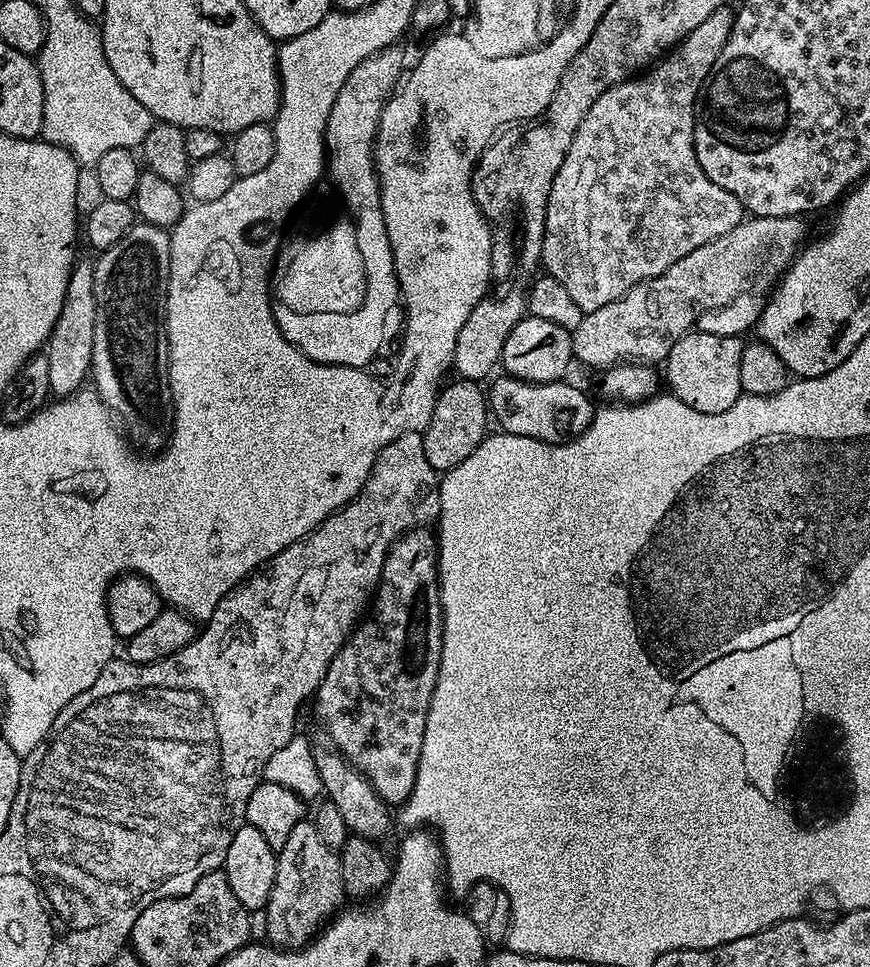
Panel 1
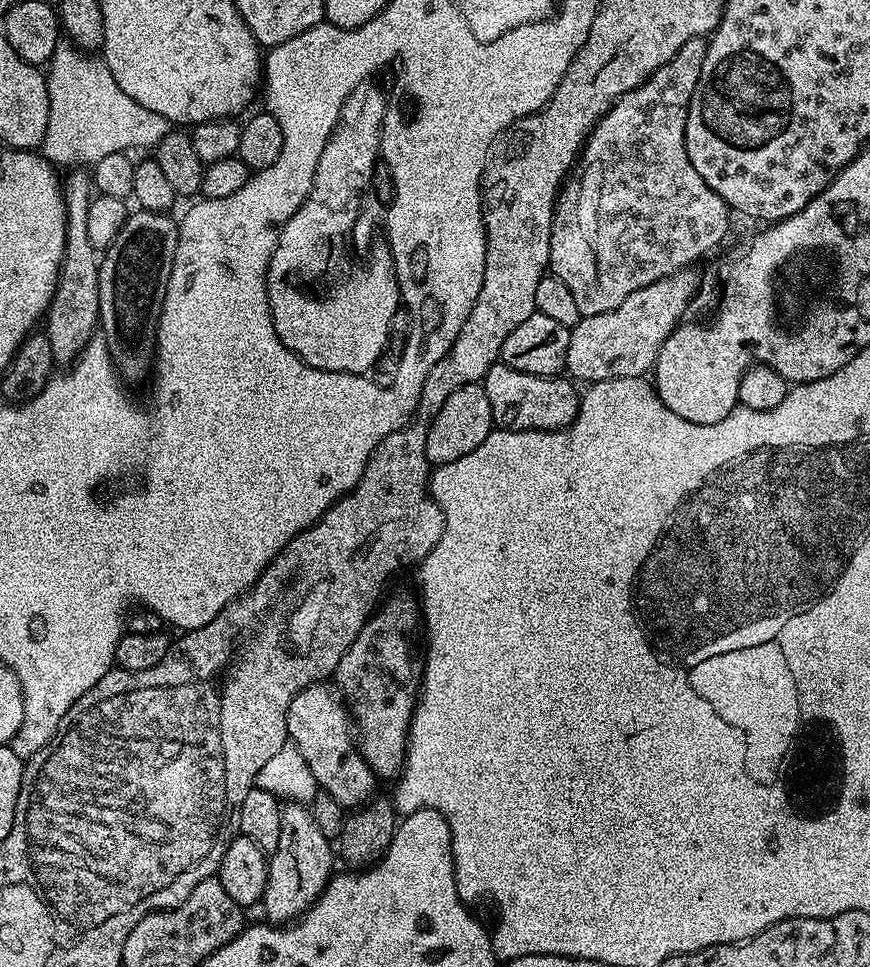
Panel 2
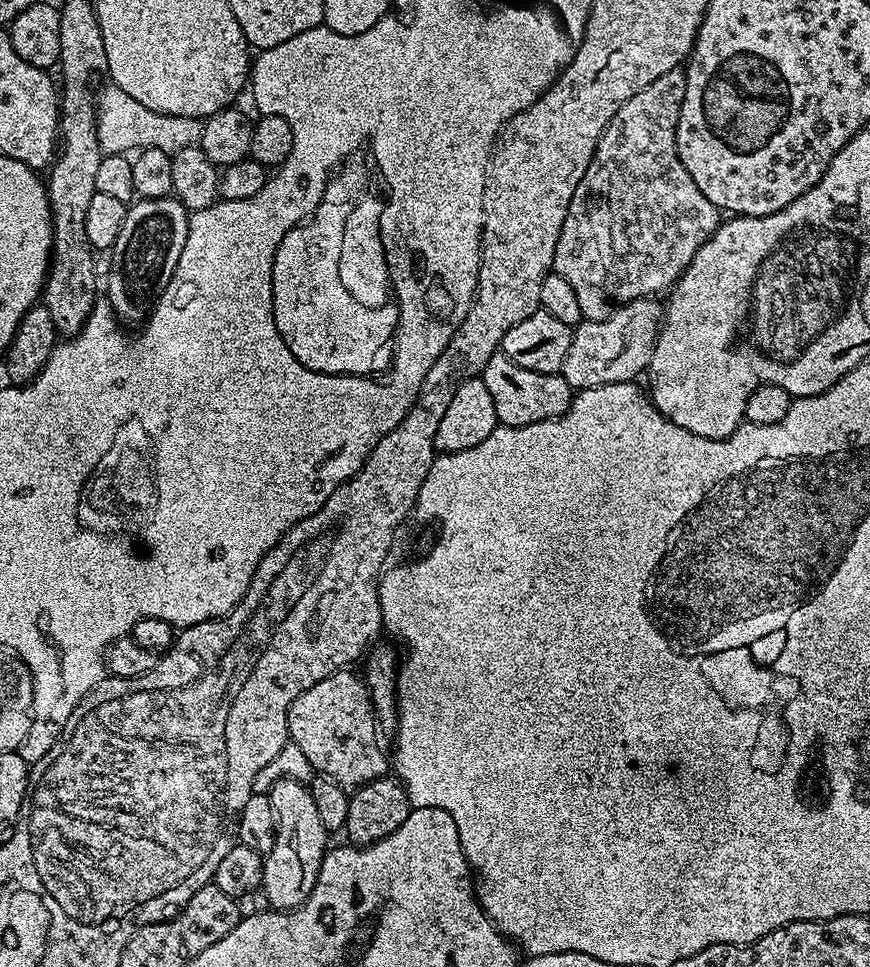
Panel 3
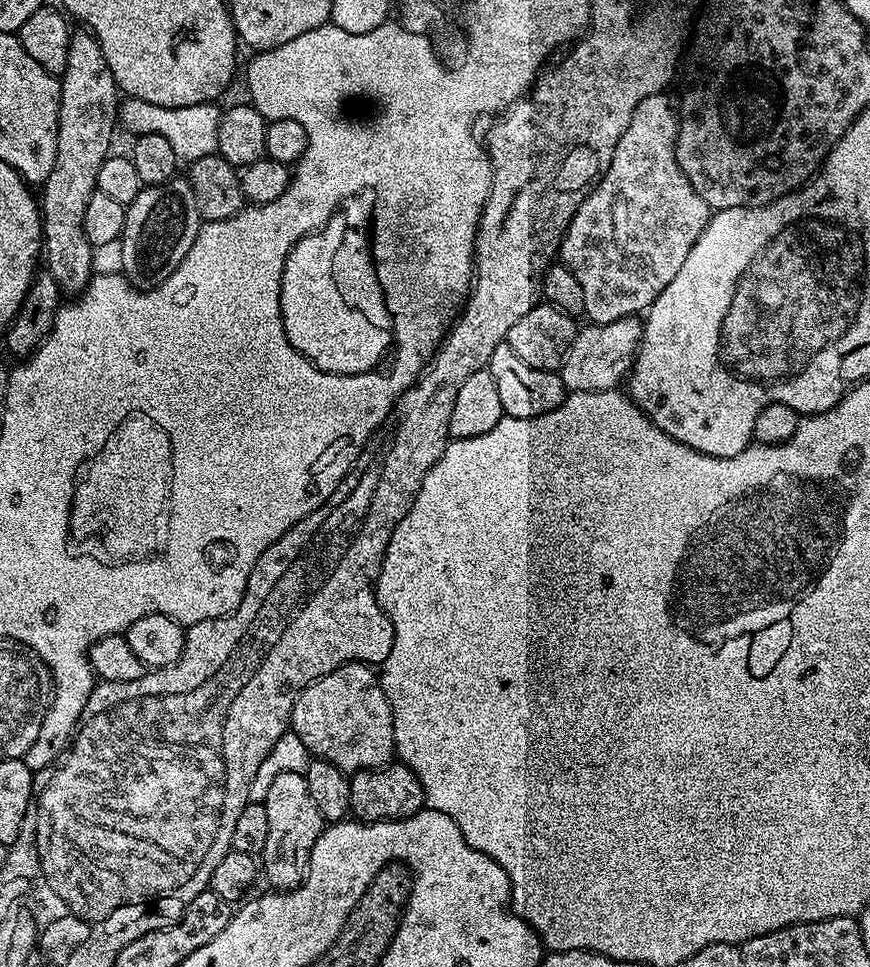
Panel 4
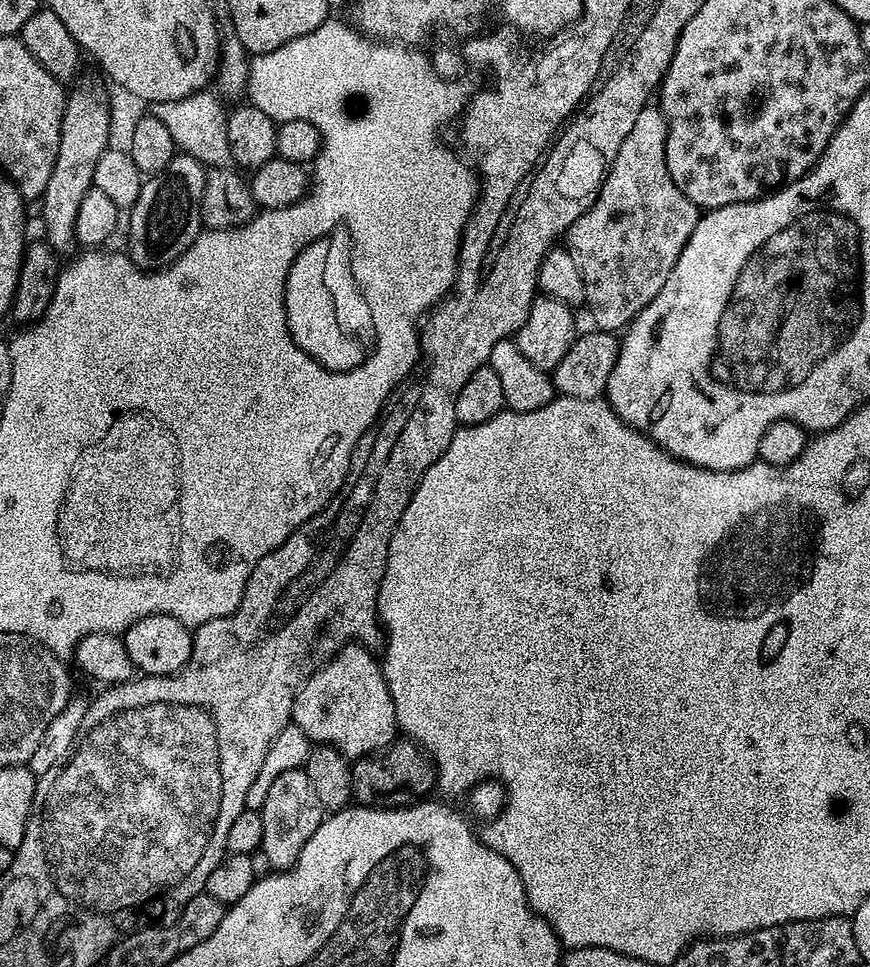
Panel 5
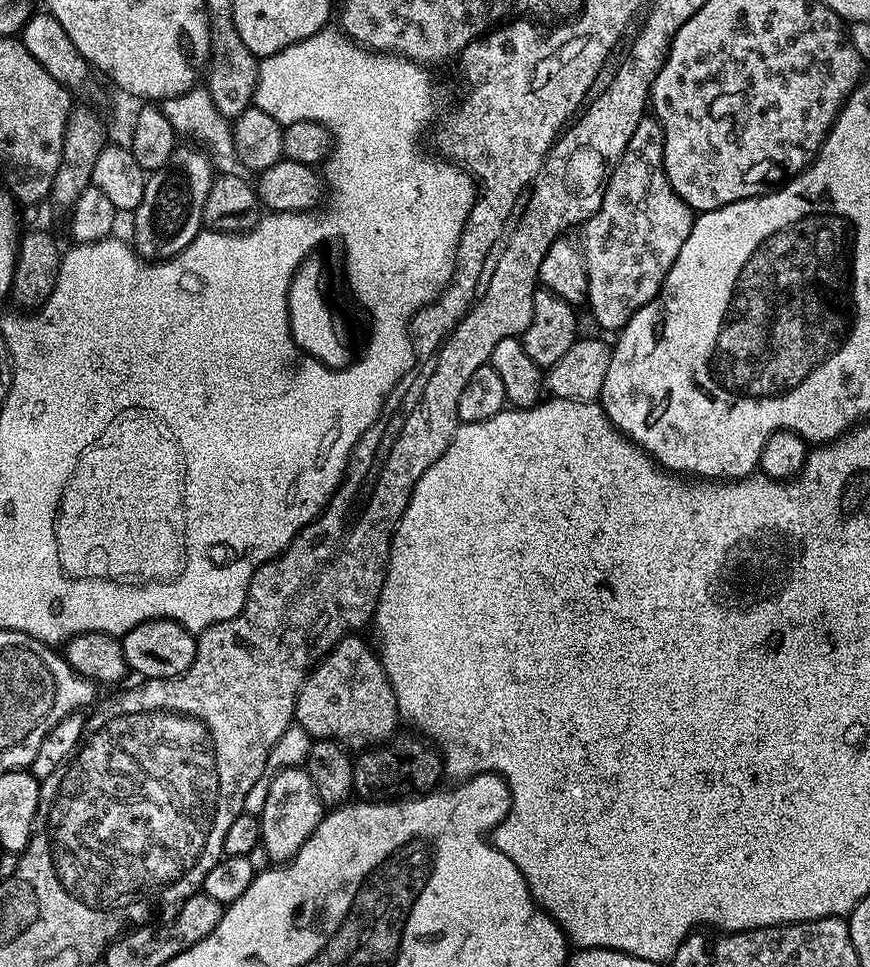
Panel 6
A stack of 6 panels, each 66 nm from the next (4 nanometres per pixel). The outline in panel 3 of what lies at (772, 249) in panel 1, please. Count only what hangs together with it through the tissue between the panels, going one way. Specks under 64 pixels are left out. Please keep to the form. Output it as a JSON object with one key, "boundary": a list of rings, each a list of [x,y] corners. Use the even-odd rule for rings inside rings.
{"boundary":[[[645,298],[635,300],[629,304],[622,304],[613,310],[605,320],[584,320],[575,325],[570,342],[570,350],[564,359],[562,374],[566,382],[574,390],[593,388],[614,382],[635,381],[636,375],[643,373],[648,367],[652,351],[656,345],[656,337],[660,335],[662,327],[662,304],[659,299]]]}

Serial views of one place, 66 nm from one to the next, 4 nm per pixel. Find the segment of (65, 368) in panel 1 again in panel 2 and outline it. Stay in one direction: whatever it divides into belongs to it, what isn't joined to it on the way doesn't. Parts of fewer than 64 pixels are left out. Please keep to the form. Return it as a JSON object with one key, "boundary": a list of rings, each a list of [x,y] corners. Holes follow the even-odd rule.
{"boundary":[[[72,170],[62,180],[64,194],[65,238],[64,257],[56,278],[56,289],[48,303],[42,331],[50,338],[52,359],[57,365],[68,366],[97,335],[100,323],[100,262],[98,250],[90,242],[86,227],[86,214],[90,214],[90,202],[94,195],[91,175],[84,170]]]}

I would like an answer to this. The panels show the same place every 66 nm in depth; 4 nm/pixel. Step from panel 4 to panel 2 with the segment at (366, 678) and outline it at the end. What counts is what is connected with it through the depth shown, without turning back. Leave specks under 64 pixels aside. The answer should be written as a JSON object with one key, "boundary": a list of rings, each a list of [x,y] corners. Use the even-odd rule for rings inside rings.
{"boundary":[[[327,683],[312,684],[309,688],[303,688],[293,698],[286,714],[286,726],[288,727],[288,739],[290,743],[306,758],[316,779],[319,791],[328,792],[334,802],[338,802],[345,810],[355,810],[362,804],[373,799],[378,783],[378,777],[371,766],[364,760],[364,755],[359,750],[357,741],[354,739],[354,728],[350,723],[350,712],[342,699],[341,693],[335,687],[327,688]]]}

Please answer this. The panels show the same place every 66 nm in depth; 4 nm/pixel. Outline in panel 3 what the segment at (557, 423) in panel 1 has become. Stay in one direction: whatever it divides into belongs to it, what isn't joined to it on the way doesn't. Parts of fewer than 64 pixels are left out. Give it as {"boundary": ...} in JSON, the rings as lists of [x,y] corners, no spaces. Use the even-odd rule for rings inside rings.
{"boundary":[[[503,354],[494,355],[490,362],[486,362],[482,379],[486,382],[486,390],[490,390],[490,398],[494,398],[497,421],[506,428],[530,426],[534,422],[558,418],[570,406],[574,395],[574,389],[568,385],[563,374],[526,370]]]}

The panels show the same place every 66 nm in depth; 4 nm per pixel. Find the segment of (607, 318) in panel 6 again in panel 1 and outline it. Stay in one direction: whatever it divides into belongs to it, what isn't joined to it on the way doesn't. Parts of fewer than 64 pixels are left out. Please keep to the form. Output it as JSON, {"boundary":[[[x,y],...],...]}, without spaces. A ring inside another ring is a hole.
{"boundary":[[[730,8],[714,10],[702,26],[643,74],[607,88],[582,118],[562,166],[554,174],[545,204],[540,264],[547,275],[562,282],[584,313],[622,298],[634,286],[662,274],[678,258],[686,258],[690,250],[730,234],[746,219],[742,202],[706,178],[694,150],[696,105],[722,46],[730,38],[734,19]]]}

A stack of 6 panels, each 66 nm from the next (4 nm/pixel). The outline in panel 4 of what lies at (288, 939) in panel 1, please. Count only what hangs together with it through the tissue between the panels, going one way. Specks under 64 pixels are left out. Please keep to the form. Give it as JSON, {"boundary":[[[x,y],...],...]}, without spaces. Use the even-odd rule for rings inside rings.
{"boundary":[[[287,772],[274,778],[266,798],[262,802],[266,810],[266,822],[270,830],[266,834],[266,846],[262,853],[262,876],[269,880],[276,890],[297,888],[308,875],[310,854],[314,842],[324,832],[326,821],[318,814],[314,798],[310,798],[310,786],[306,786],[303,772]]]}

